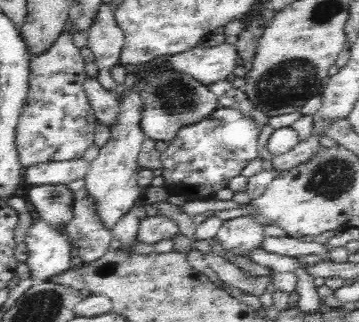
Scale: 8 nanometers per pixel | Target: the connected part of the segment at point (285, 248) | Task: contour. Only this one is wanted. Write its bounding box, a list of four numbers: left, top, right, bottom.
[263,234,331,261]

